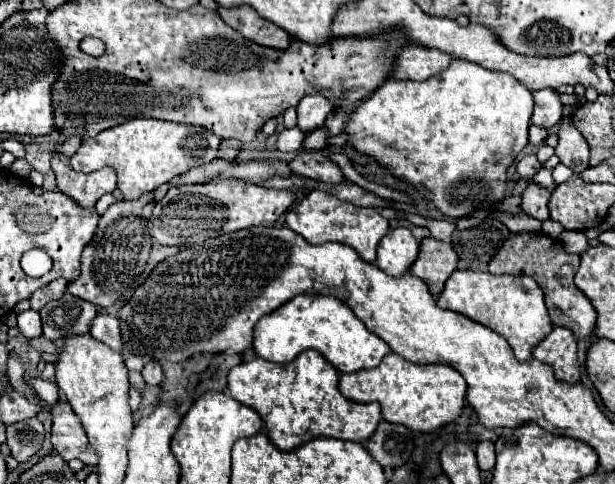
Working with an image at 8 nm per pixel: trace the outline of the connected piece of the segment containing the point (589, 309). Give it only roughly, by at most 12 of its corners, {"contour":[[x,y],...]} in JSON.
{"contour":[[509,234],[489,272],[531,276],[555,326],[587,338],[595,308],[579,256],[545,234]]}

